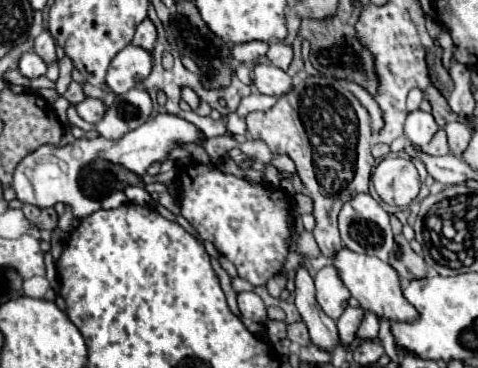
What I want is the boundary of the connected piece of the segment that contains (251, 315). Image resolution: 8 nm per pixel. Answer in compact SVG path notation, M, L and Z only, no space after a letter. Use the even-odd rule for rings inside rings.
M241 292L237 294L237 304L241 310L241 316L251 322L267 322L267 306L255 292Z

